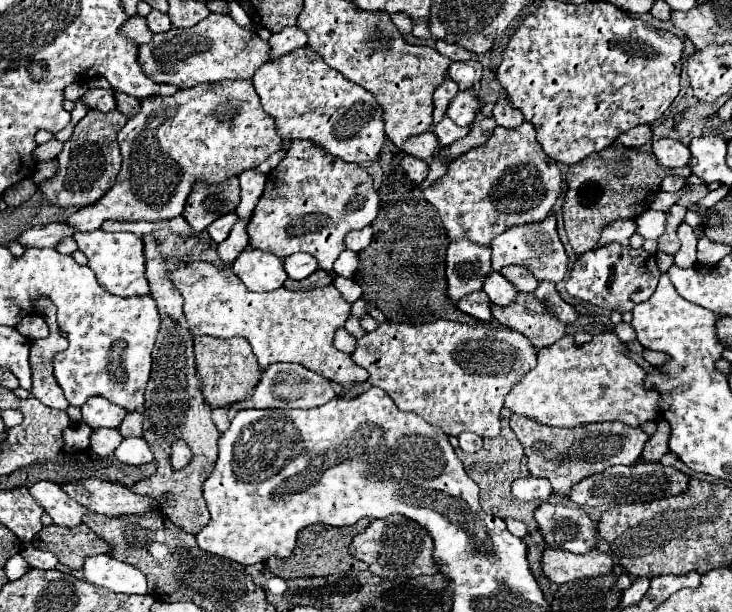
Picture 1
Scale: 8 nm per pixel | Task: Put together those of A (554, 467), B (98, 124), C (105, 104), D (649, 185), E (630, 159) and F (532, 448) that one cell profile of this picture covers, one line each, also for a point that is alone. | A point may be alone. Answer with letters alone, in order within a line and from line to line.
A F
B
C
D E

